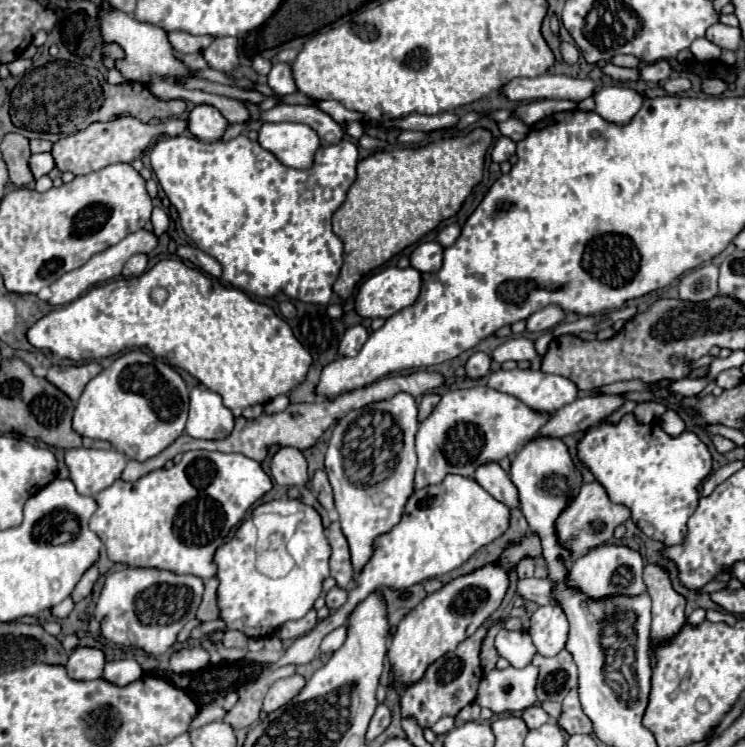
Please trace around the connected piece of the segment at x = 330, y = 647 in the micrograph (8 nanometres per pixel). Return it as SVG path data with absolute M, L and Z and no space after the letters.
M343 625L343 627L339 627L339 629L335 629L335 631L331 631L327 635L321 641L321 651L323 653L333 653L333 651L337 651L345 643L345 639L347 639L347 625Z

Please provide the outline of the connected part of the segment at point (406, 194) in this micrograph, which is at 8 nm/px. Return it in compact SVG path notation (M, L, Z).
M475 129L467 137L451 137L429 143L419 149L395 149L375 151L357 165L357 179L351 185L345 203L333 215L333 233L345 245L345 263L335 281L335 293L341 299L349 299L363 275L381 267L385 261L401 253L405 247L417 243L441 221L457 215L467 195L483 179L485 153L491 145L491 133L487 129Z

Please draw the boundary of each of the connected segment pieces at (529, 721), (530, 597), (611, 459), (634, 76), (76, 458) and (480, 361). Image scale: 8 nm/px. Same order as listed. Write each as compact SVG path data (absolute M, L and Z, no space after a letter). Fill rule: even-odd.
M533 705L521 713L521 719L525 721L527 729L537 729L549 721L549 715L541 709L541 705Z
M517 579L517 593L527 601L535 601L537 605L555 605L551 597L551 587L553 583L549 579Z
M629 413L625 415L617 425L605 425L599 423L587 431L587 435L579 441L579 457L581 461L593 471L595 479L607 489L609 499L613 503L621 503L631 509L631 519L635 525L651 539L657 539L665 545L677 545L685 539L687 521L697 509L697 487L701 481L711 473L711 453L709 449L699 441L695 433L683 433L681 437L669 437L665 431L653 423L653 425L641 425L635 421L635 417Z
M607 63L601 71L605 75L609 75L611 79L615 79L615 81L637 81L639 79L637 69L623 69L623 67L615 67L611 63Z
M67 449L65 465L69 477L77 487L77 493L85 497L95 497L105 487L111 487L125 469L127 457L115 449Z
M475 353L465 363L465 375L467 379L481 379L489 373L489 367L491 367L491 357L487 353Z

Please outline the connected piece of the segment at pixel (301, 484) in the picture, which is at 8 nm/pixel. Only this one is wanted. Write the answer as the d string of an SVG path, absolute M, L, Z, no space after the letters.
M293 447L277 449L277 453L271 457L271 473L279 485L299 489L311 487L307 475L307 461L299 449Z

